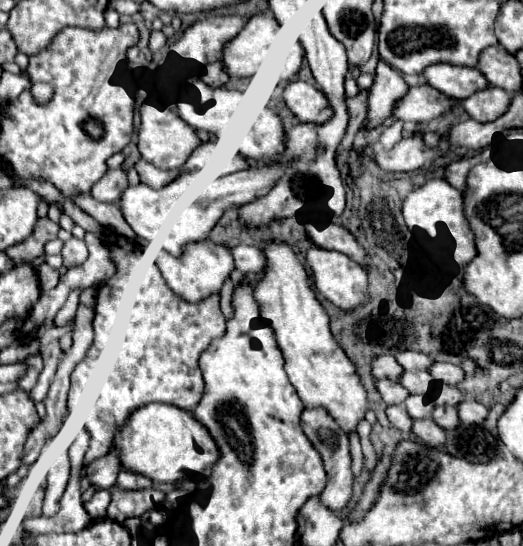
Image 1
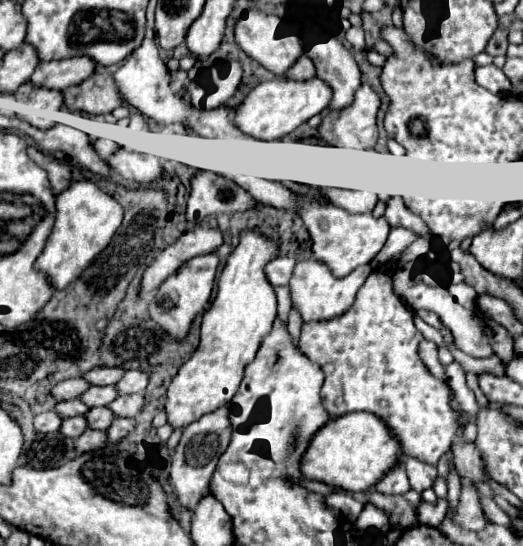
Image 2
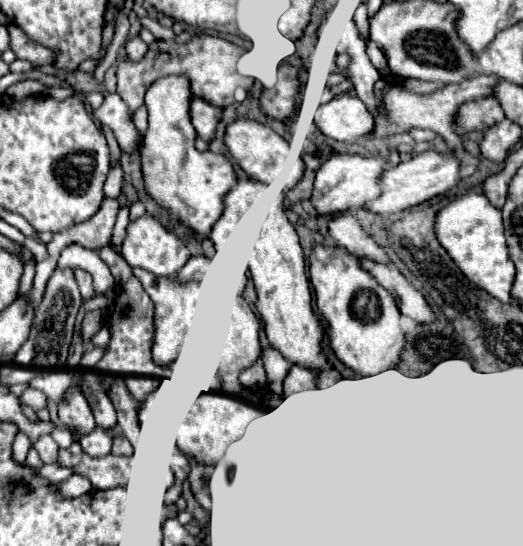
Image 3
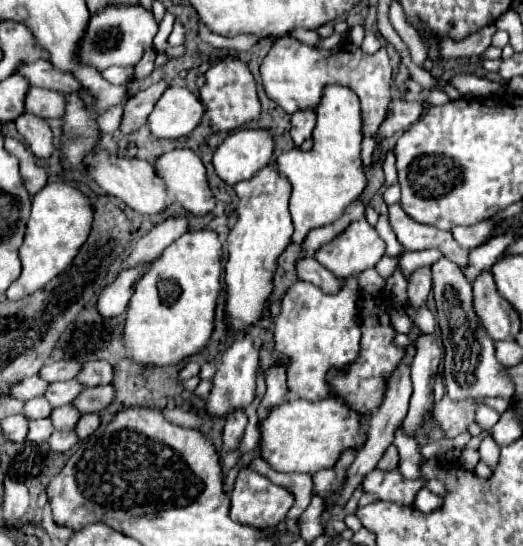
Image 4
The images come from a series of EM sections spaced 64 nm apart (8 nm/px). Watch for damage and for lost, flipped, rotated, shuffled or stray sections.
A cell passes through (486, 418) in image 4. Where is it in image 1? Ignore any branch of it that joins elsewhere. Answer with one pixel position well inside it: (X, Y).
(153, 337)

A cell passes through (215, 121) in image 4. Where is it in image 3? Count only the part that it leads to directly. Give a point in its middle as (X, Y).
(281, 90)

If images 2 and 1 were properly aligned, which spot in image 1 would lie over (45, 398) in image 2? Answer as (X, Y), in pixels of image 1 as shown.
(481, 388)

